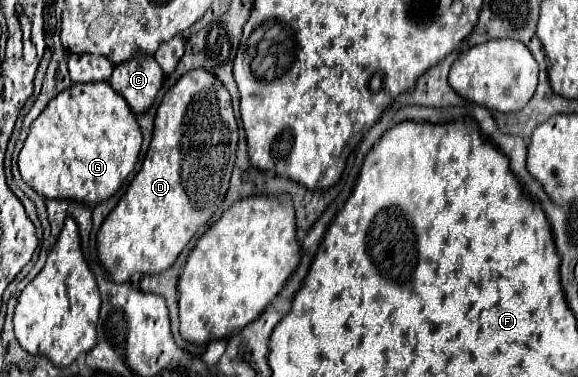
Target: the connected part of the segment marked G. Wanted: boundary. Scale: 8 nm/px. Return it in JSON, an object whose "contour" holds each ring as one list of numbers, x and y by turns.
{"contour":[[107,82,71,84,33,120,19,152,19,172,45,198,69,198,95,206,119,190,133,170,139,150,139,124,119,92]]}

